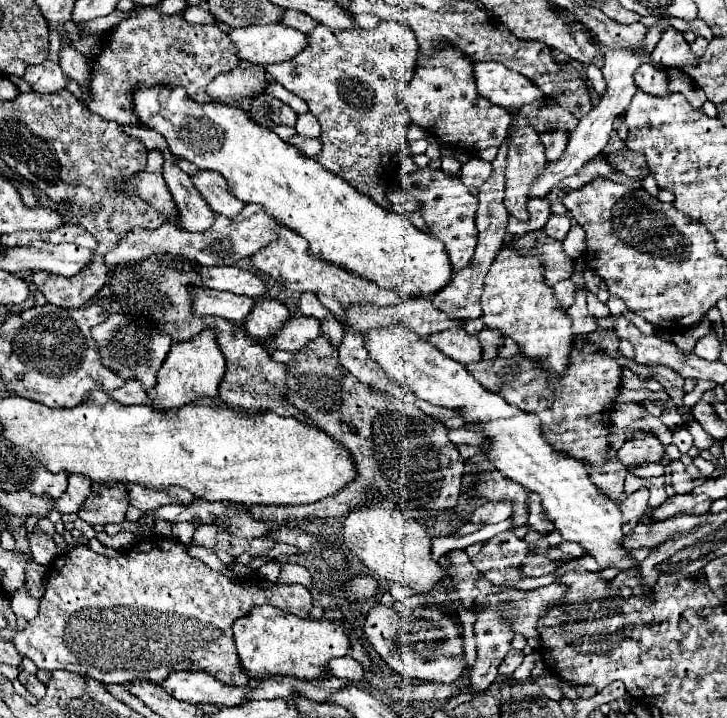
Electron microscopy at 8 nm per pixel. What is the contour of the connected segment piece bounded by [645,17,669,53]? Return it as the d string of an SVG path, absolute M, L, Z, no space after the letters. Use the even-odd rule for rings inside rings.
M665 17L659 25L655 25L655 27L651 27L651 29L649 29L649 33L647 33L647 47L645 47L645 51L647 51L647 53L651 53L651 51L653 51L655 43L657 43L657 41L659 41L659 37L661 37L663 27L669 27L669 19L667 19L667 17Z

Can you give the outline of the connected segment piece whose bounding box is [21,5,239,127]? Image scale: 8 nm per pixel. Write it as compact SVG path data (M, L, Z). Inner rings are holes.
M135 7L127 19L121 19L101 39L101 53L91 59L91 81L89 101L81 91L79 83L69 79L57 63L45 59L41 65L29 65L21 75L35 93L55 93L59 89L71 91L81 99L93 113L119 125L141 127L143 123L133 111L133 93L141 87L169 85L183 87L189 97L197 103L211 101L207 85L219 75L239 65L237 51L225 33L215 25L189 25L183 15L165 15L157 7ZM133 25L133 27L131 27Z

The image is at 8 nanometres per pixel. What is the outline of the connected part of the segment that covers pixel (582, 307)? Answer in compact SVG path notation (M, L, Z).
M579 289L579 295L575 297L575 303L567 309L569 317L573 319L573 335L589 335L593 331L597 331L597 323L595 319L589 315L587 311L587 303L585 303L587 291Z

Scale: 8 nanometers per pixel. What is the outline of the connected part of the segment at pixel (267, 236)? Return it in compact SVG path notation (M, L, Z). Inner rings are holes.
M247 205L243 213L235 218L217 215L213 227L205 233L187 233L179 231L173 223L165 223L163 227L155 231L131 231L125 239L115 245L105 255L105 263L127 263L127 261L139 261L153 253L169 253L169 255L181 255L191 261L197 261L199 265L235 265L243 257L251 257L255 251L263 249L271 239L275 239L275 219L267 219L267 213L263 207Z

